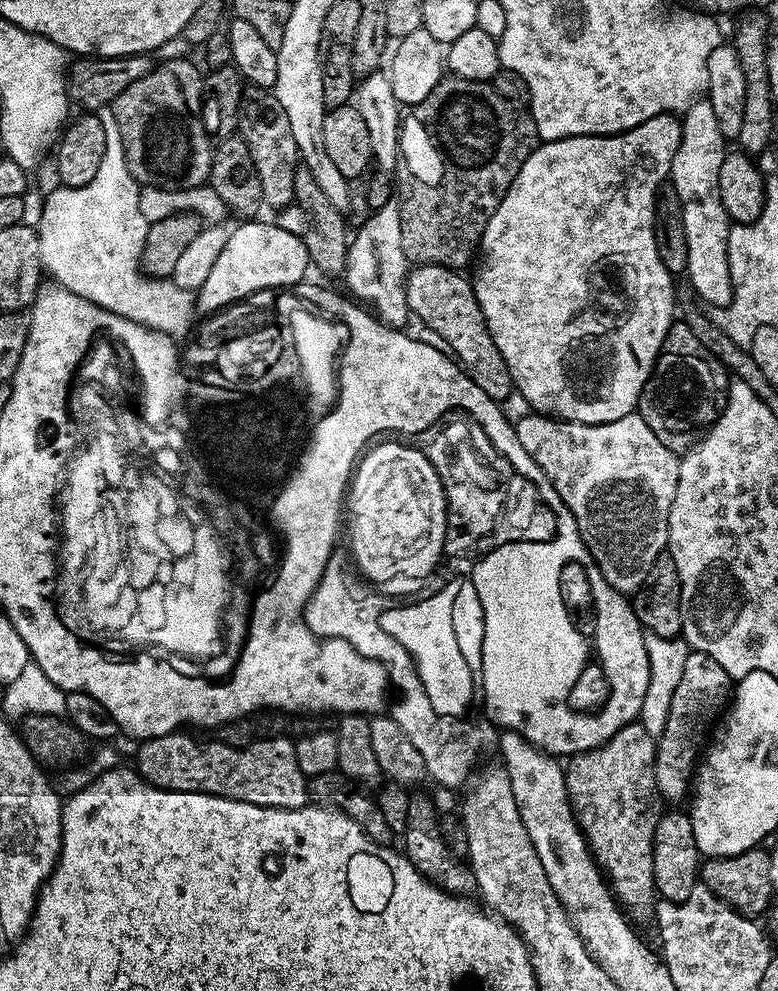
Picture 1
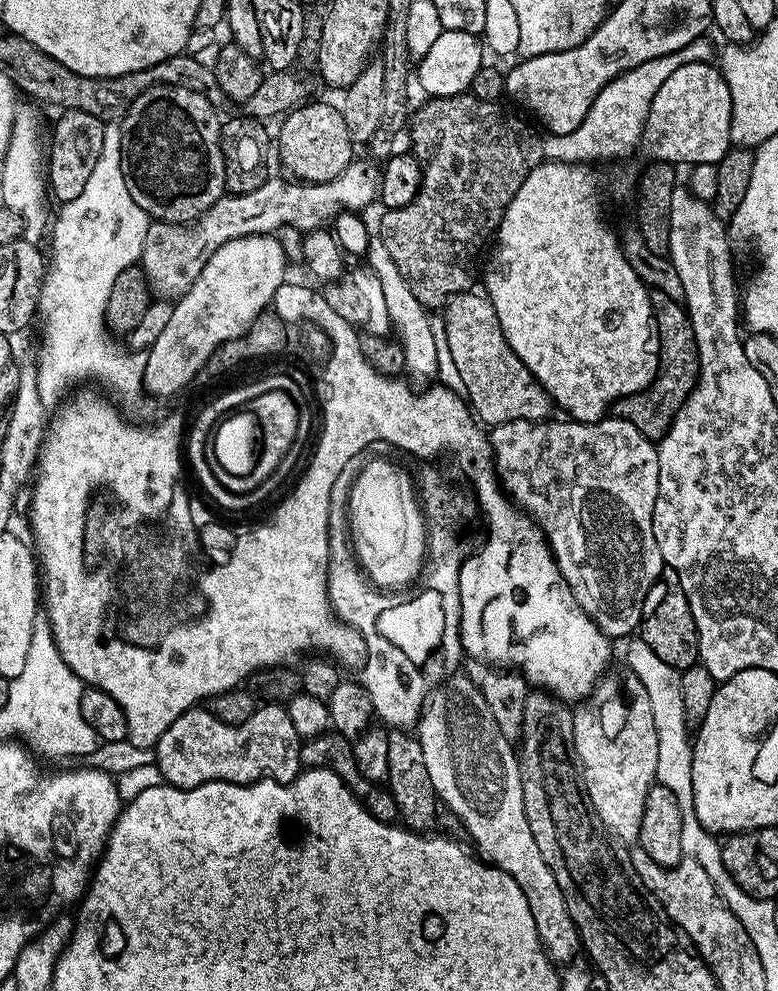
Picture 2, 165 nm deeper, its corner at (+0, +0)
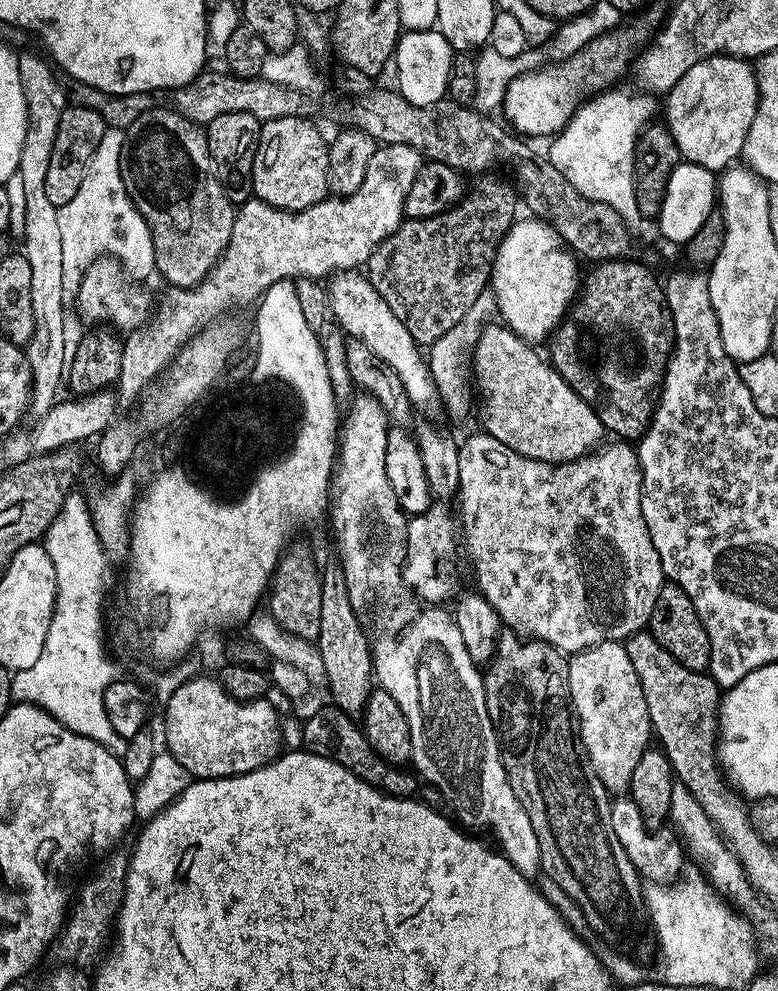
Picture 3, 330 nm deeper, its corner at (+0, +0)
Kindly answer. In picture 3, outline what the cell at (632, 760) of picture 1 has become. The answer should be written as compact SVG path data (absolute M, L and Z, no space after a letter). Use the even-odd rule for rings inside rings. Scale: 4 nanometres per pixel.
M607 640L587 648L585 652L575 653L568 661L568 694L579 720L578 740L583 751L588 754L592 769L598 774L598 778L609 793L627 793L630 780L634 778L634 768L638 766L642 754L649 751L648 739L651 741L654 733L650 710L646 706L638 674L634 674L634 662L630 662L630 654L626 654L623 643L618 640Z

